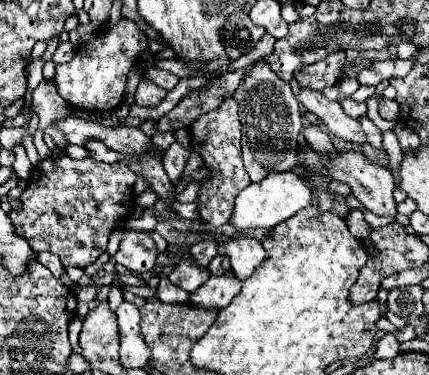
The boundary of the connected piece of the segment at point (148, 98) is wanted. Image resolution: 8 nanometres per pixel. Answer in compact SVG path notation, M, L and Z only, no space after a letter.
M141 78L137 92L135 92L135 104L137 106L157 106L165 98L165 94L167 92L163 88L159 88L147 78Z

